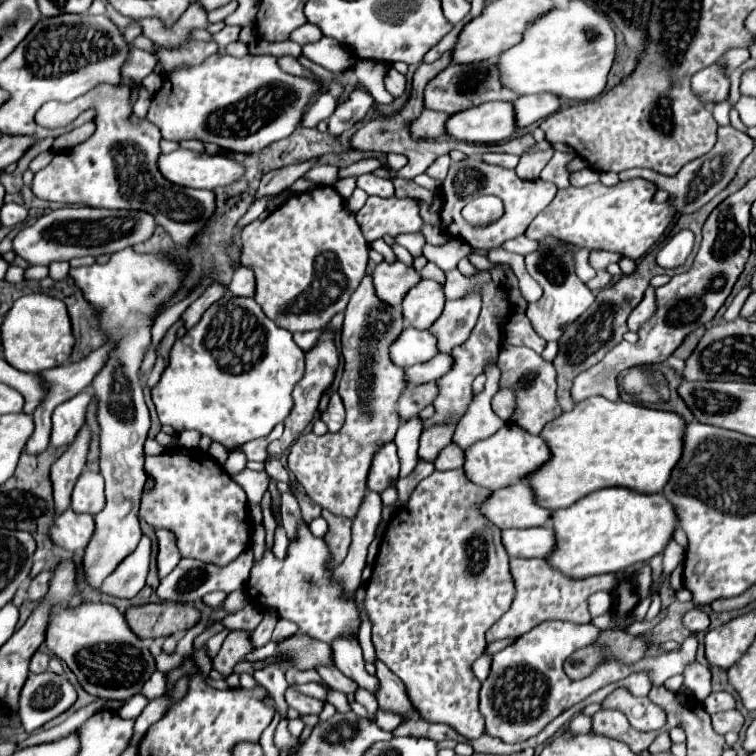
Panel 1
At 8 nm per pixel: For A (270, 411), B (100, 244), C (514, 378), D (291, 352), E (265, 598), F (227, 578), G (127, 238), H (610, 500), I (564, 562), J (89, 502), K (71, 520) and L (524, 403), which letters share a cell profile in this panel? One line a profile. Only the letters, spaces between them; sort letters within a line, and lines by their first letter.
A D
B G
C L
E
F
H I
J
K

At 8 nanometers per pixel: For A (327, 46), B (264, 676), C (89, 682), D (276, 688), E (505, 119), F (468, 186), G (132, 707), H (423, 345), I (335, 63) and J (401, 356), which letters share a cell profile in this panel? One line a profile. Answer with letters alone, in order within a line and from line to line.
A I
B D
C
E
F
G
H J

